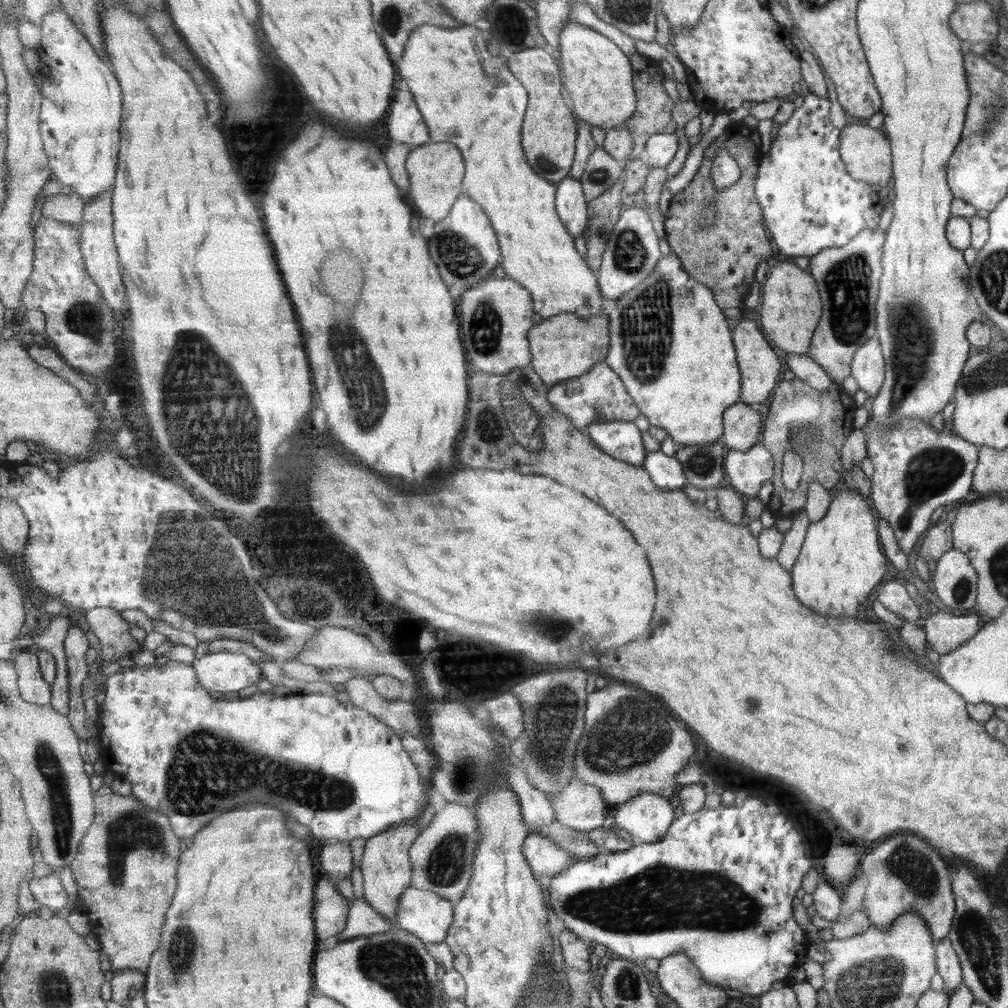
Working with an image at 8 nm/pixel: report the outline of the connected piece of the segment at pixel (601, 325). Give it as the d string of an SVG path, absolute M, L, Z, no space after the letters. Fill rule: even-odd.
M565 312L533 325L528 336L533 354L532 368L541 375L543 383L549 388L555 387L588 374L598 363L605 362L611 342L609 322L607 314L583 318L574 312Z

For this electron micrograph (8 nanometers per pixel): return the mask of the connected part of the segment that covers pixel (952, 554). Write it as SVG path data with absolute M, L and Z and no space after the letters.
M951 548L938 558L929 587L944 607L967 610L975 604L976 582L976 572L969 559Z

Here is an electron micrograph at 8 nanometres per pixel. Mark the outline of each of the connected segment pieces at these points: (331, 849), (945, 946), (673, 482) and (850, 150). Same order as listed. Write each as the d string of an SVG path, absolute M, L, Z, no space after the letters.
M350 842L325 843L320 854L319 867L333 882L344 878L351 879L354 862Z
M947 937L934 943L935 972L942 979L944 990L953 991L962 984L960 962Z
M660 450L648 452L643 465L657 486L667 491L683 491L689 483L682 462L676 456L667 456Z
M847 118L838 134L838 148L844 169L851 178L869 185L877 184L880 187L889 184L892 177L891 152L883 132L867 126L865 121Z

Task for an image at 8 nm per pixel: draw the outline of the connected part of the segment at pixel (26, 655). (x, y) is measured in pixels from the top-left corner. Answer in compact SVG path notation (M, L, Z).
M23 649L15 664L19 674L20 693L25 700L37 705L49 705L52 701L52 685L44 679L38 656Z

